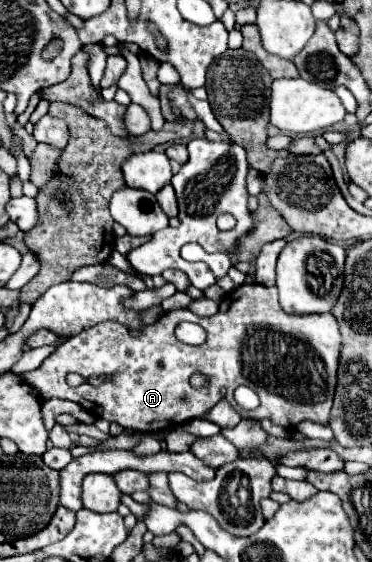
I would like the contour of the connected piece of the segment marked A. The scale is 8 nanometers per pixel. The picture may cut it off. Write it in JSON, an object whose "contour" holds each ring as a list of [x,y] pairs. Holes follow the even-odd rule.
{"contour":[[[259,283],[241,285],[225,293],[219,305],[219,313],[215,313],[213,317],[197,317],[189,309],[175,309],[163,313],[153,325],[143,327],[137,333],[139,335],[133,335],[133,331],[121,323],[103,321],[67,339],[63,345],[57,347],[55,353],[51,353],[43,361],[39,369],[23,373],[21,377],[27,383],[31,383],[41,393],[43,399],[59,397],[59,399],[75,401],[91,415],[103,417],[111,423],[119,423],[123,429],[139,431],[139,433],[161,433],[165,431],[167,425],[183,425],[191,419],[203,419],[223,399],[221,389],[227,389],[225,399],[233,409],[237,409],[237,413],[243,419],[257,419],[257,421],[269,419],[285,429],[293,429],[297,423],[305,419],[321,425],[329,423],[329,411],[333,403],[335,375],[339,363],[339,327],[331,313],[315,313],[315,315],[285,313],[277,301],[277,287],[265,287]],[[181,321],[191,321],[201,325],[207,333],[207,341],[197,347],[181,343],[173,333],[177,323]],[[69,373],[79,373],[85,381],[79,387],[71,387],[65,381]],[[193,373],[203,373],[209,379],[209,383],[203,389],[195,389],[189,383]],[[89,377],[107,377],[107,381],[95,387],[89,383]],[[239,385],[247,385],[259,395],[261,405],[257,409],[247,411],[237,405],[237,401],[233,399],[233,391]]]}

